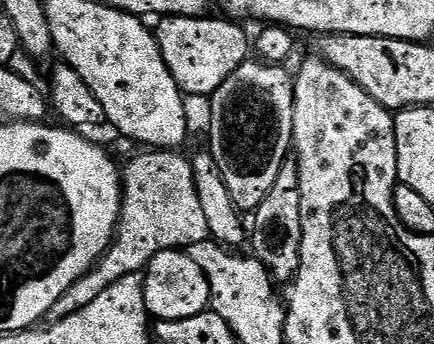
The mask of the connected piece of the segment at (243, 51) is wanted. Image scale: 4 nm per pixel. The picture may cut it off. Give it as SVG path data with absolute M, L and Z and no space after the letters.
M166 16L159 21L160 29L157 27L154 32L174 82L189 97L211 97L218 86L222 86L222 82L226 82L226 78L230 78L230 74L234 74L234 70L238 70L238 66L242 66L250 56L250 36L248 40L239 23L228 18L212 19L208 16Z

